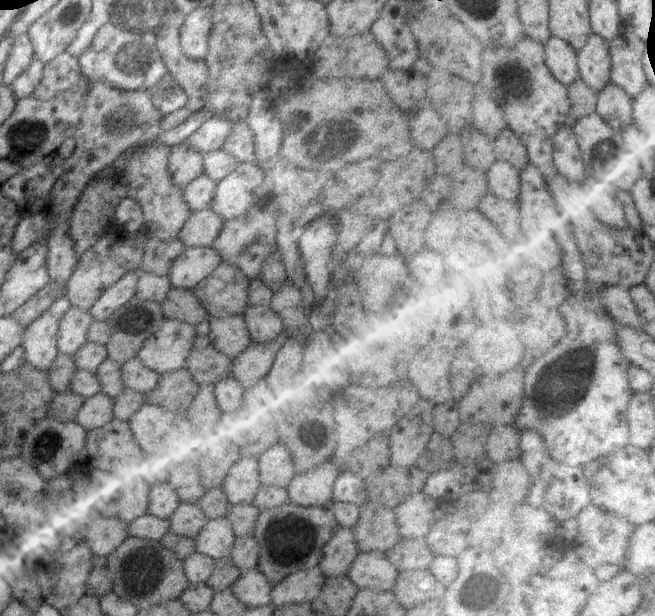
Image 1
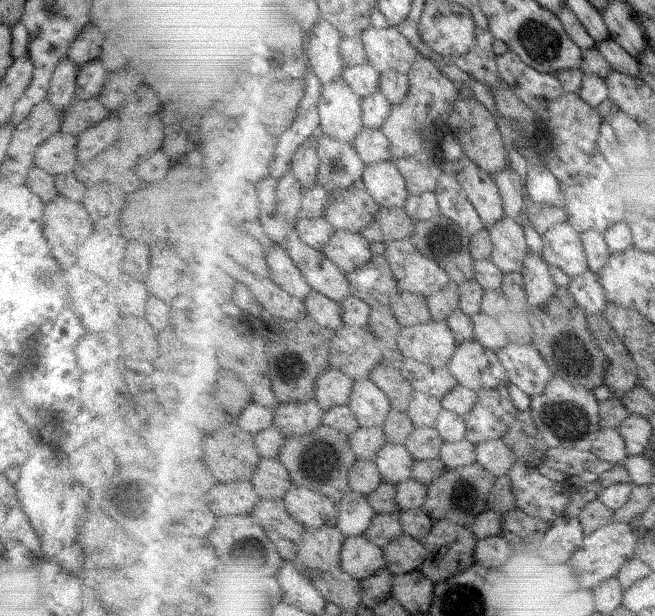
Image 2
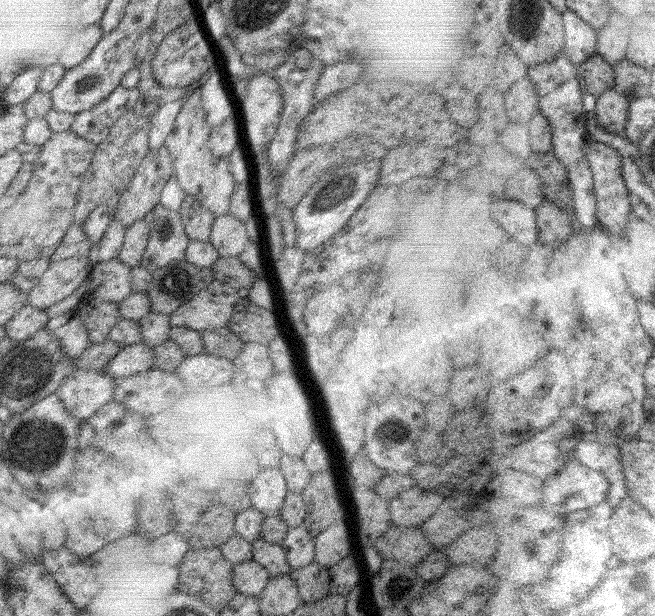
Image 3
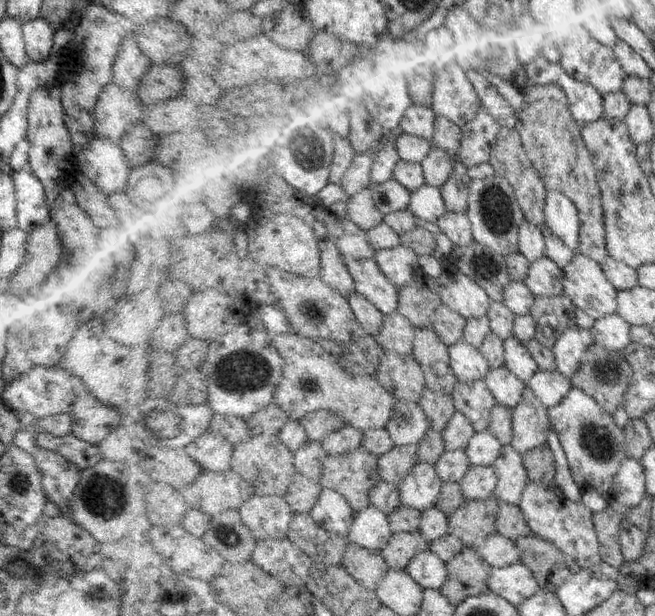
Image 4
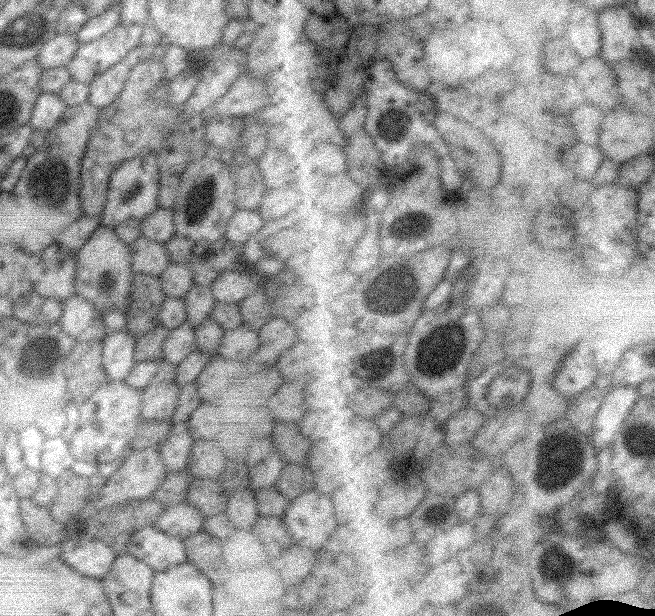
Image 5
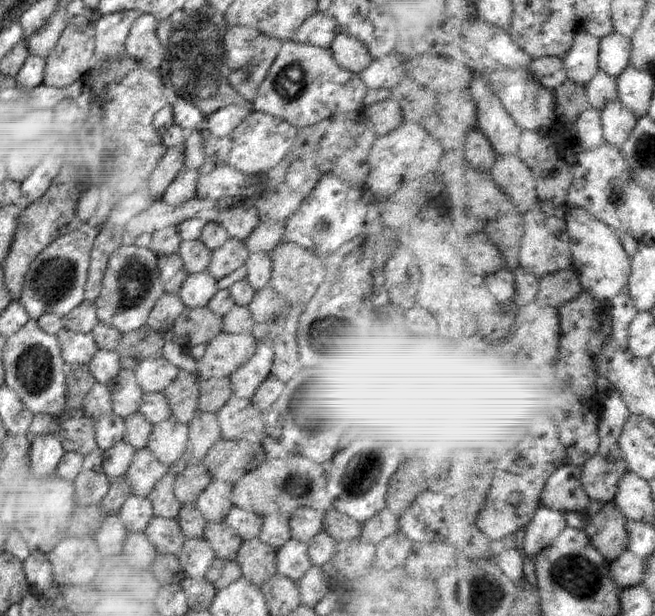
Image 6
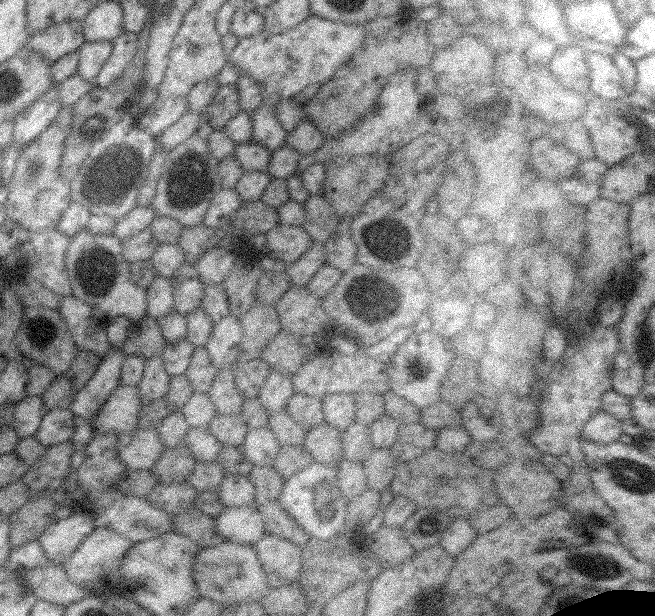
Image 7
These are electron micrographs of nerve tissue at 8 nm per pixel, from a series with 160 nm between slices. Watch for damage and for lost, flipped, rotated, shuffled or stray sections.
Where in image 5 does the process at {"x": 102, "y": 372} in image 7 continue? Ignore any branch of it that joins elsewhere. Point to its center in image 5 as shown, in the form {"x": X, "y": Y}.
{"x": 119, "y": 351}

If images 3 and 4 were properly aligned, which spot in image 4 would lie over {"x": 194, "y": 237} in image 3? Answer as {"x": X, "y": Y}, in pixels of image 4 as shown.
{"x": 463, "y": 205}

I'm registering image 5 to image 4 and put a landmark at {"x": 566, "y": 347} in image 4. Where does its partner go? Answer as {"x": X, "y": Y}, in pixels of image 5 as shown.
{"x": 118, "y": 329}

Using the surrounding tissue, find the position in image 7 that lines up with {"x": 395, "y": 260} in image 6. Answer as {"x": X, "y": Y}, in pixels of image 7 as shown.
{"x": 445, "y": 168}

